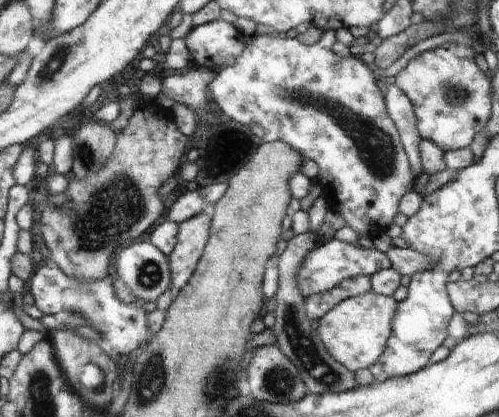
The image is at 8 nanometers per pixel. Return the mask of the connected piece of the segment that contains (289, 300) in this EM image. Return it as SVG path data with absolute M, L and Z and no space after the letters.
M324 196L318 198L308 211L310 231L295 235L290 241L283 243L282 252L277 256L279 286L274 299L275 307L273 308L276 317L276 322L274 322L272 328L276 338L275 346L294 362L299 373L302 374L303 381L307 384L308 391L316 395L346 392L346 390L353 390L358 387L355 373L348 371L342 364L332 358L329 351L324 347L323 341L319 338L315 323L308 319L305 310L305 298L301 294L297 280L306 256L314 248L317 248L317 244L320 242L317 231L326 220L328 208Z

